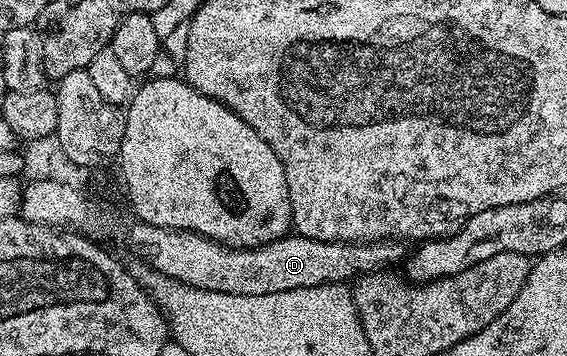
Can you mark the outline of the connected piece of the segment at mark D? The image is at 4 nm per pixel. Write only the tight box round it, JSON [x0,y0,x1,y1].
[130,221,407,296]

